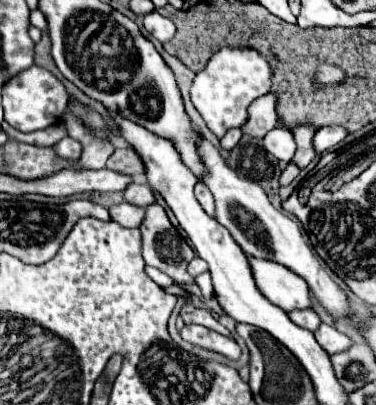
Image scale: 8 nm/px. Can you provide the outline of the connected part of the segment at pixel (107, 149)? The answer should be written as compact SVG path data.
M65 110L63 114L63 122L65 122L65 128L67 128L67 134L71 138L77 138L77 142L81 142L81 158L77 160L79 168L91 168L91 170L99 170L99 168L105 168L105 162L107 158L113 154L115 146L113 144L105 144L101 142L101 138L97 134L91 134L69 110Z

